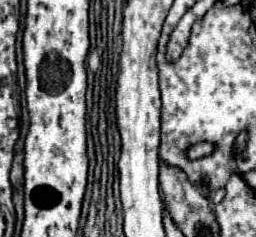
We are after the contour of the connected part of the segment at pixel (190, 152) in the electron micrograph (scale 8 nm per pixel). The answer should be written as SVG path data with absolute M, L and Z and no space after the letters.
M206 141L204 143L194 143L186 149L186 155L188 155L188 159L200 159L200 157L210 155L214 149L216 149L214 143L206 143Z

